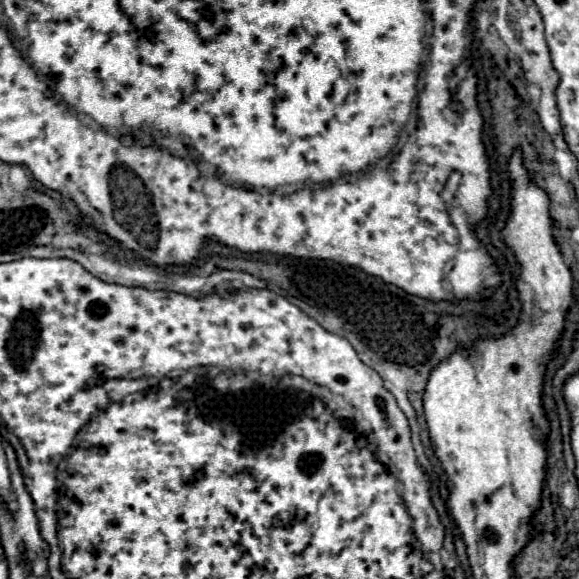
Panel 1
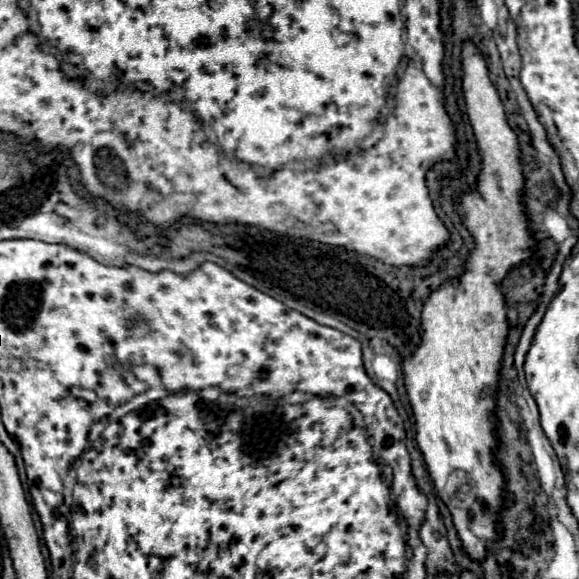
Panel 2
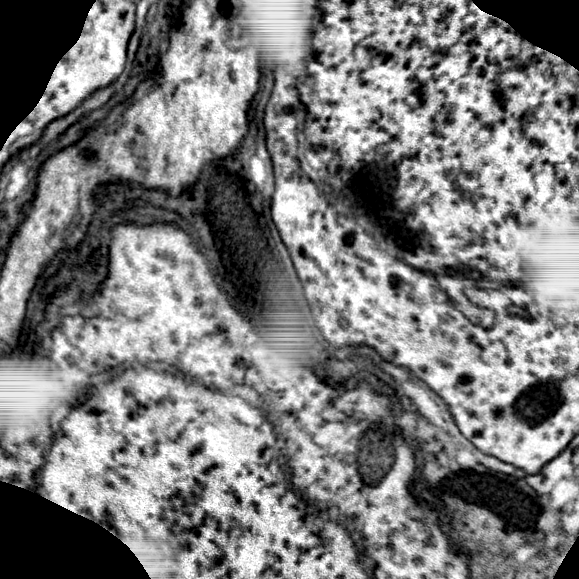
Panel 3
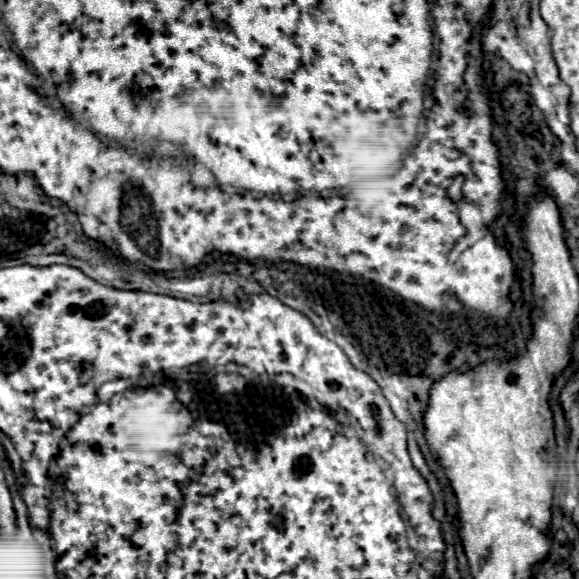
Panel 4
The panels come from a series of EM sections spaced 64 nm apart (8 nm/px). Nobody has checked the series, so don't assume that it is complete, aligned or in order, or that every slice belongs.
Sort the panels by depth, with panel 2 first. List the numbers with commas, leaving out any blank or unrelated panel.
2, 3, 1, 4

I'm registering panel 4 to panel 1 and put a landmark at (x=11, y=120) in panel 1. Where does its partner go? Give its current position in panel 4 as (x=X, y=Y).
(x=19, y=123)

